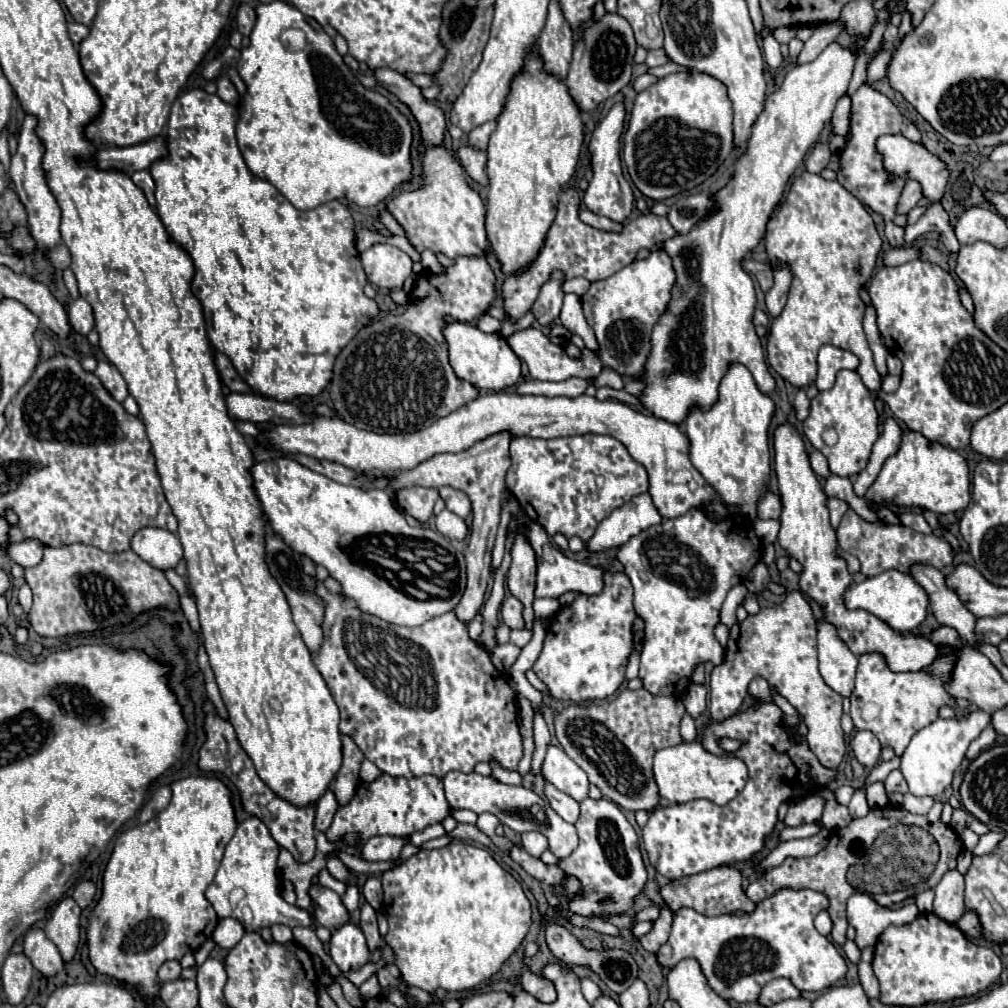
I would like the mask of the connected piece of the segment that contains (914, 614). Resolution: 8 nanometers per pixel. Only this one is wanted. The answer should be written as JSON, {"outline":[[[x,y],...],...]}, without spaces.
{"outline":[[[885,571],[881,575],[875,575],[875,577],[869,577],[869,579],[857,583],[857,585],[851,585],[843,595],[843,603],[847,609],[869,611],[871,615],[885,621],[897,633],[907,633],[923,623],[923,619],[927,615],[927,607],[929,607],[929,597],[927,597],[925,589],[921,585],[917,585],[917,581],[911,575],[899,573],[899,571]]]}

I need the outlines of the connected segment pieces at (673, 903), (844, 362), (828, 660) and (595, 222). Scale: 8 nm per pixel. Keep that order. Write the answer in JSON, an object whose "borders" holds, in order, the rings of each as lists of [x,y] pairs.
{"borders":[[[[715,867],[685,879],[677,879],[665,887],[661,887],[661,895],[665,899],[665,903],[669,905],[669,909],[679,911],[681,907],[691,907],[697,913],[703,915],[725,915],[725,913],[733,913],[737,909],[751,913],[755,909],[755,903],[747,899],[747,895],[741,889],[741,871],[735,867]]],[[[823,345],[819,349],[819,357],[817,357],[817,389],[825,391],[829,387],[833,387],[835,383],[835,375],[839,369],[857,369],[857,357],[851,351],[833,347],[833,345]]],[[[827,619],[817,625],[819,631],[819,671],[823,681],[839,695],[849,697],[853,691],[853,675],[857,669],[857,657],[841,641],[837,627]]],[[[583,209],[583,211],[579,213],[579,217],[581,217],[581,221],[583,221],[583,223],[587,223],[587,225],[591,225],[591,227],[595,227],[595,229],[603,229],[603,231],[615,231],[615,233],[623,229],[623,225],[621,225],[621,223],[611,221],[609,217],[601,217],[601,215],[597,215],[597,213],[589,211],[589,209]]]]}

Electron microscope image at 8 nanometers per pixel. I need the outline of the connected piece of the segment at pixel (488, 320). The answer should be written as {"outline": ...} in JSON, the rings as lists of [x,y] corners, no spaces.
{"outline":[[[481,315],[479,319],[479,329],[483,333],[499,333],[501,331],[501,321],[493,319],[491,315]]]}

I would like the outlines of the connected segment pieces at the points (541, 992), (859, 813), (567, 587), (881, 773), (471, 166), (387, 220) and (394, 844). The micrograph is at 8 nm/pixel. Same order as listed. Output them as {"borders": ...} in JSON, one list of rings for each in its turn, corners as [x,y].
{"borders":[[[[525,969],[523,977],[521,977],[521,985],[531,995],[537,995],[537,999],[541,999],[543,1003],[551,1003],[557,997],[555,991],[551,989],[551,983],[547,979],[541,979],[539,975],[535,975],[531,969]]],[[[857,789],[851,803],[849,803],[849,813],[853,819],[859,819],[859,817],[865,817],[869,811],[869,805],[867,805],[867,799],[865,799],[865,791]]],[[[529,523],[529,541],[537,553],[537,587],[535,587],[535,597],[553,597],[557,599],[559,595],[567,593],[567,591],[575,591],[581,595],[597,595],[603,589],[603,573],[605,569],[599,565],[587,565],[587,563],[577,563],[569,557],[565,557],[563,553],[559,553],[557,549],[553,549],[553,553],[549,555],[549,559],[545,557],[545,547],[551,547],[551,539],[549,535],[545,535],[545,529],[537,523]]],[[[895,757],[895,759],[891,759],[891,761],[879,761],[873,769],[871,769],[871,773],[867,775],[867,779],[865,779],[865,785],[861,787],[861,789],[867,789],[871,783],[875,783],[875,781],[883,781],[891,771],[895,771],[895,769],[899,769],[899,757]]],[[[459,147],[457,149],[457,159],[461,163],[461,167],[467,171],[467,175],[471,175],[477,183],[487,185],[487,175],[485,175],[485,151],[479,151],[475,147]]],[[[383,211],[381,215],[379,215],[379,219],[387,225],[387,229],[391,231],[391,233],[395,233],[395,235],[405,235],[405,231],[403,231],[403,227],[397,223],[397,219],[391,215],[391,213],[387,213],[387,211]]],[[[373,837],[363,845],[361,857],[367,861],[393,861],[399,857],[403,845],[409,843],[409,837]]]]}

